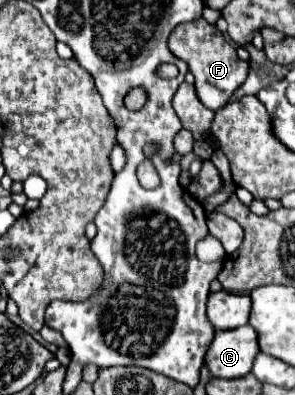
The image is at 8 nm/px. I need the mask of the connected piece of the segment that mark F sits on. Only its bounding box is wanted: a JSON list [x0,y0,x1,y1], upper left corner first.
[169,18,249,110]

